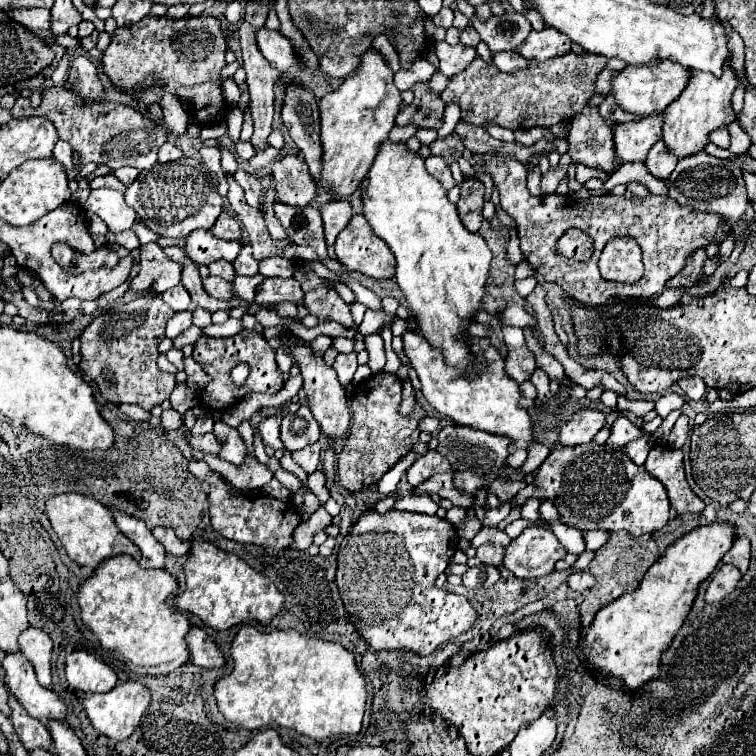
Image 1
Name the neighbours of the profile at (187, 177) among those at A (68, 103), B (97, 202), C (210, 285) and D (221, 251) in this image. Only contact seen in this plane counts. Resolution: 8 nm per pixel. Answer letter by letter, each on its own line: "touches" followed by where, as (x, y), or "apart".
A: touches (150, 168)
B: touches (130, 205)
C: apart
D: touches (197, 229)

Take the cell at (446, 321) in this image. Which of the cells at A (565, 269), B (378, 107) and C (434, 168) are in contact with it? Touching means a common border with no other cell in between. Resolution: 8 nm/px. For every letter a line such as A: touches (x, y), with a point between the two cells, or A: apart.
A: apart
B: touches (372, 162)
C: touches (434, 177)

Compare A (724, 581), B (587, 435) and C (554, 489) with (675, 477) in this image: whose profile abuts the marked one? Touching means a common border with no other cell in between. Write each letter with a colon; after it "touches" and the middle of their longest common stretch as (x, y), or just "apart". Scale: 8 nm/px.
A: apart
B: apart
C: touches (661, 482)

